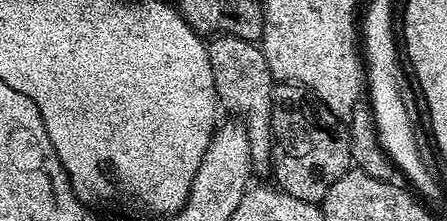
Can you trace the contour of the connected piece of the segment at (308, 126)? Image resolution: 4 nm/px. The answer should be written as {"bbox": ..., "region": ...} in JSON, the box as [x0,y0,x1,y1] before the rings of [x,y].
{"bbox":[270,83,353,203],"region":[[[280,83],[272,91],[272,163],[270,166],[271,176],[276,176],[275,184],[281,193],[294,195],[294,199],[311,201],[313,203],[323,202],[324,196],[353,168],[352,148],[345,122],[335,117],[322,103],[303,85],[291,83]]]}

